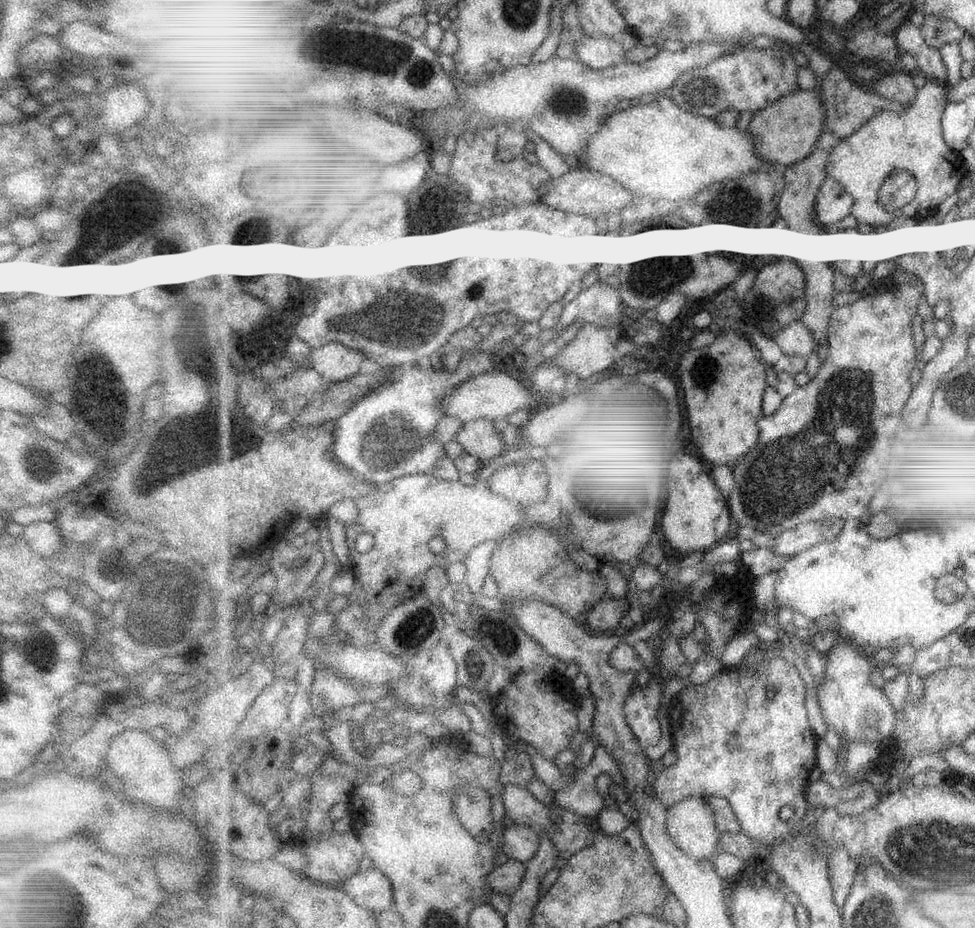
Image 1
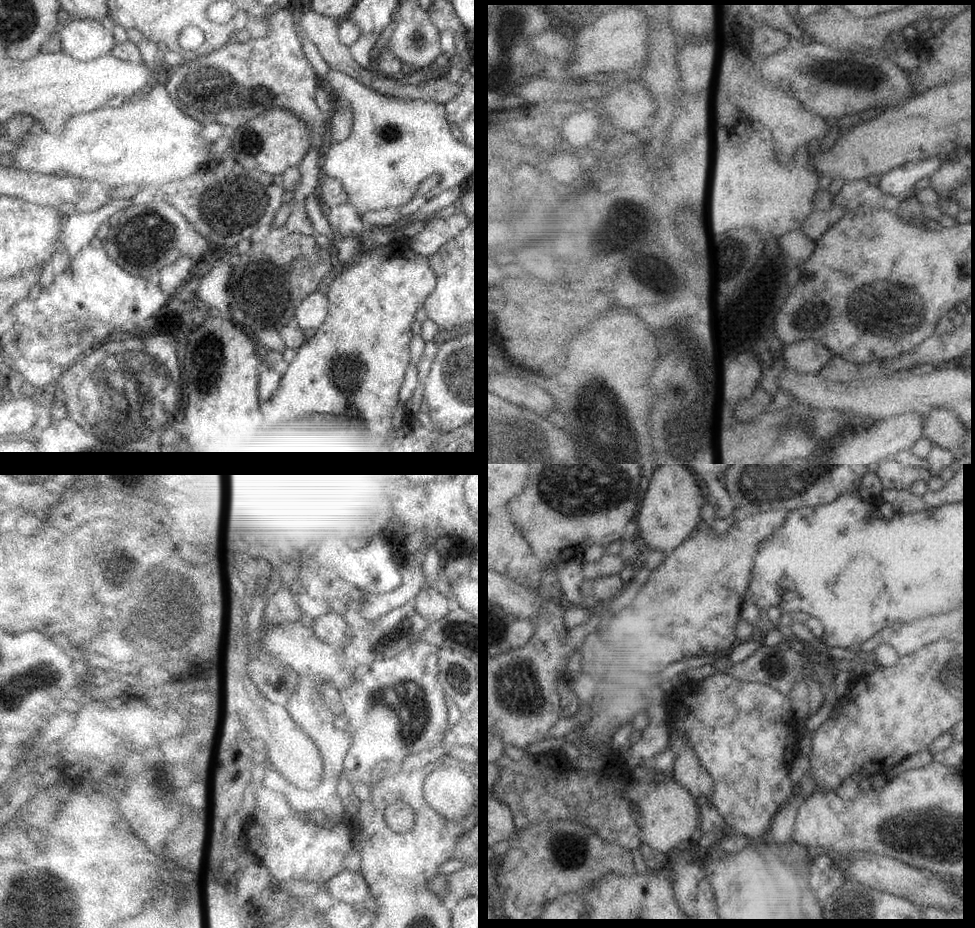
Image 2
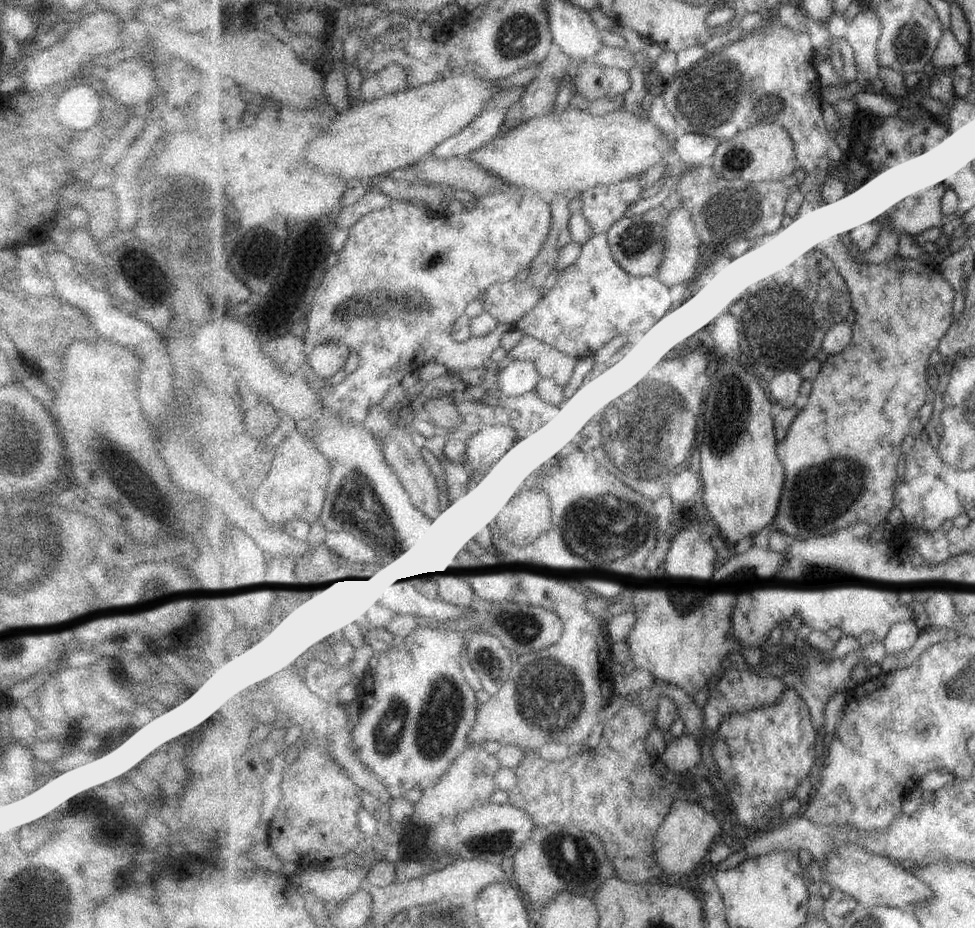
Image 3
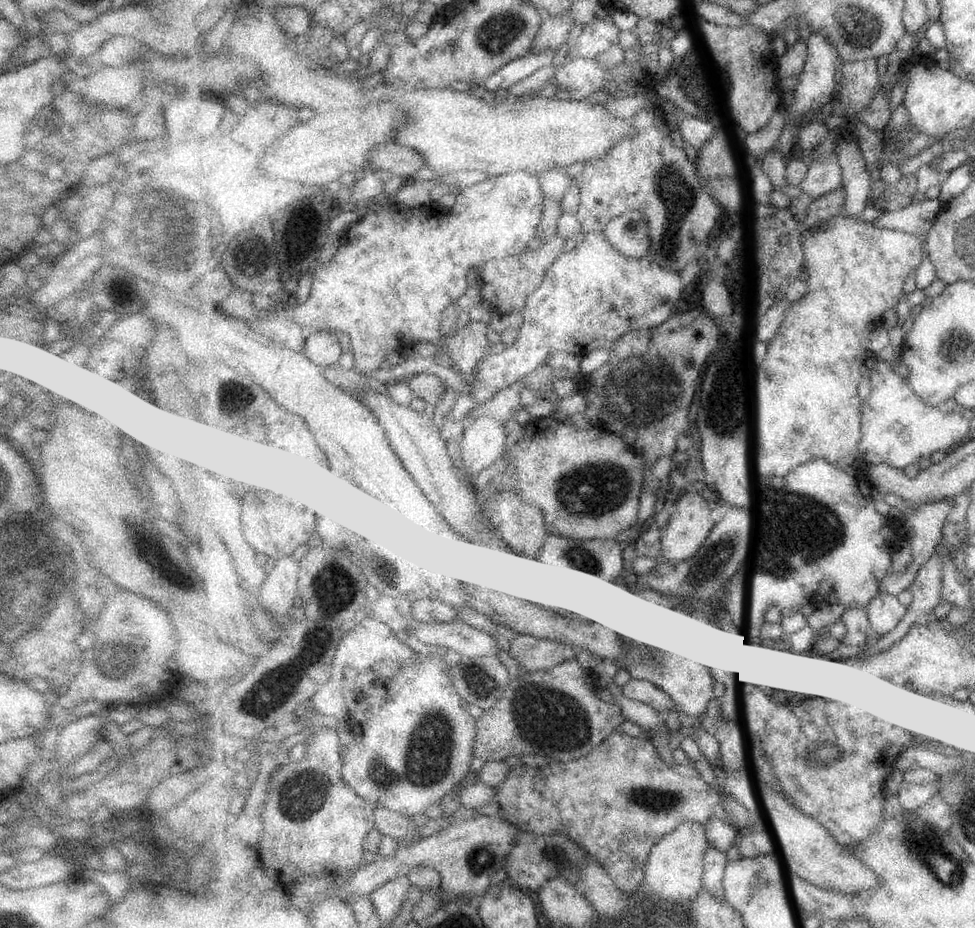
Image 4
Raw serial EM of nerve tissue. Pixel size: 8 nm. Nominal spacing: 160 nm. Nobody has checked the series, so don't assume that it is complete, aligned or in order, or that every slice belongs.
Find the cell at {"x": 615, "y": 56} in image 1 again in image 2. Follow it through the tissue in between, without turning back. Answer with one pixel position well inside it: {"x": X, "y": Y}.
{"x": 87, "y": 40}

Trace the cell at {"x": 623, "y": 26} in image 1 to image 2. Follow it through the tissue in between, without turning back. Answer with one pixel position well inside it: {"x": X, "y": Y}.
{"x": 82, "y": 1}

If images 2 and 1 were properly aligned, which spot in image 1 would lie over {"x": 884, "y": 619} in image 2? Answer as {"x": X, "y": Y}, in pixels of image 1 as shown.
{"x": 898, "y": 632}

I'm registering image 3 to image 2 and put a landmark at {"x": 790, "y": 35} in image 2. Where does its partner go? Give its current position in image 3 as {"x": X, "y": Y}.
{"x": 313, "y": 23}

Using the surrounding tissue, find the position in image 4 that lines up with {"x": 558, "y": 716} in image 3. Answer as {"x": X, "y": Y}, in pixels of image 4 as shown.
{"x": 554, "y": 734}

